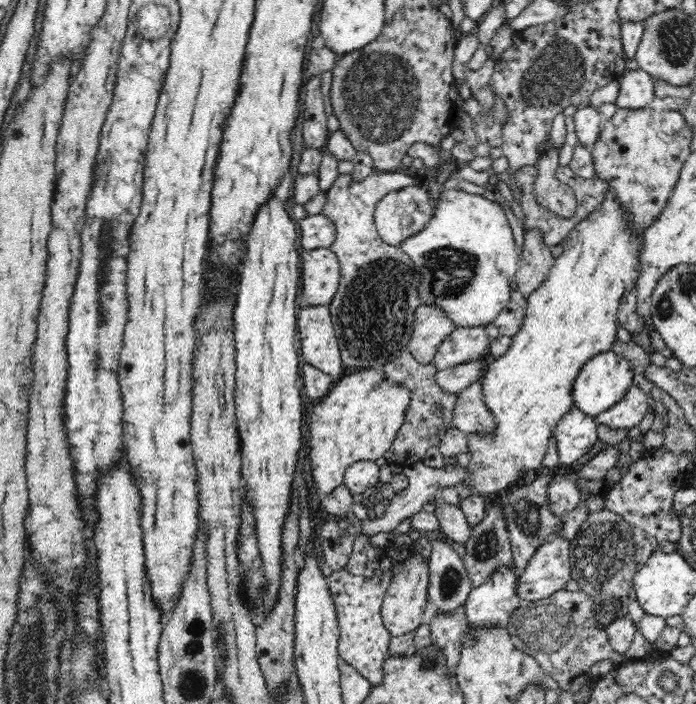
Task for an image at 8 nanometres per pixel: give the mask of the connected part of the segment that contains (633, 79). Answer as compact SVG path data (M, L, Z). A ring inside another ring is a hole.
M645 70L624 71L616 80L618 80L618 85L620 85L620 94L616 98L618 108L646 108L656 97L653 79Z

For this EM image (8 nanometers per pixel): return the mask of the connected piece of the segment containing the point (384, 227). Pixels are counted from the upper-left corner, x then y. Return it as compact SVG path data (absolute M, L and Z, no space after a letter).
M422 185L389 192L376 204L374 219L380 238L397 246L420 232L433 218L432 200Z

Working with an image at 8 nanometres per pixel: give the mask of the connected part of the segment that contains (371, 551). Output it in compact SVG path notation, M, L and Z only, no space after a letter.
M365 534L356 537L352 556L350 556L346 567L334 571L328 578L328 590L331 592L334 605L336 605L340 634L337 649L340 660L343 660L346 664L351 664L364 676L364 679L370 681L370 685L377 686L384 680L383 662L388 658L387 652L392 638L388 629L384 627L384 621L382 621L382 603L396 572L392 572L395 561L388 556L386 550L384 548L373 548L368 540L370 540L370 536Z

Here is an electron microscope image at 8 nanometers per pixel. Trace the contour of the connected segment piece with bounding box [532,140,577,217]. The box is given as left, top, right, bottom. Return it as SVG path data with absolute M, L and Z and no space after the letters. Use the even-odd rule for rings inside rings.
M550 140L543 143L537 162L538 176L532 184L537 204L558 217L572 217L577 208L574 191L557 178L558 150L553 149Z

